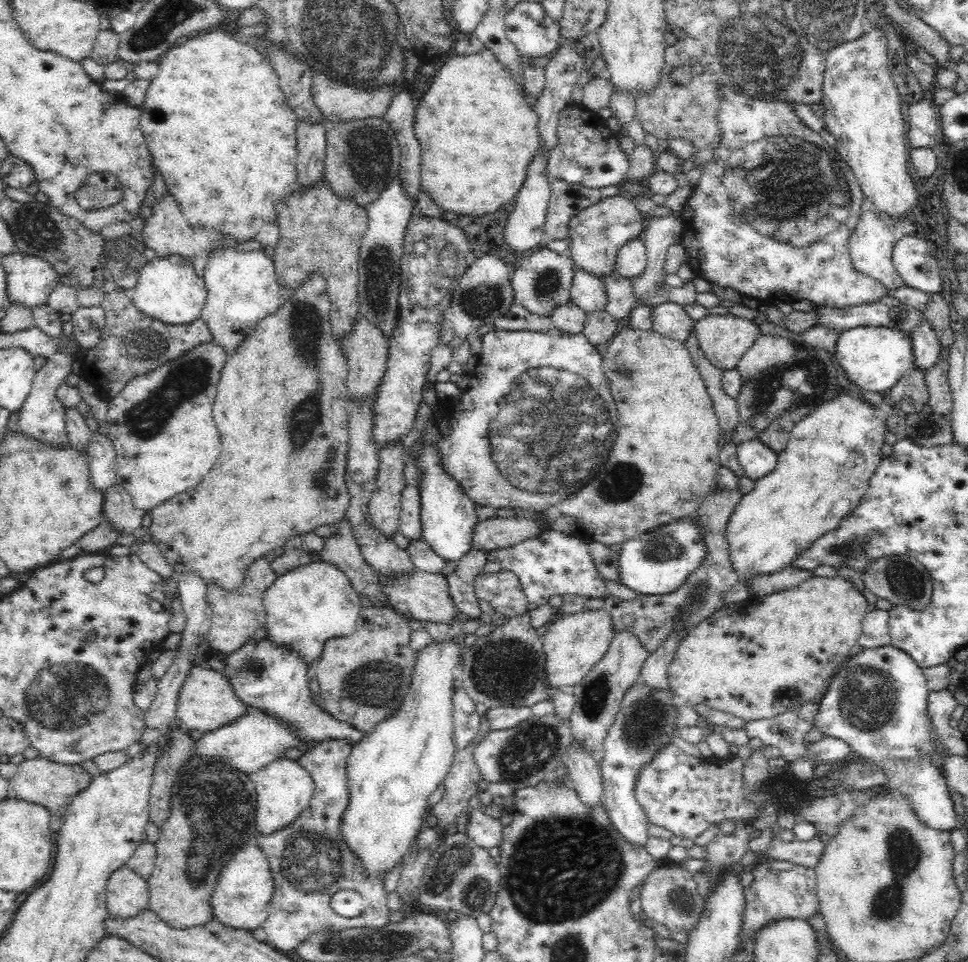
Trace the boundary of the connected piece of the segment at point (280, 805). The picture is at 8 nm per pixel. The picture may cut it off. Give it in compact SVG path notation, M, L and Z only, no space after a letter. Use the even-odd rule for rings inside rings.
M276 759L263 766L253 776L253 788L256 798L256 836L266 837L269 834L286 829L311 804L315 786L308 773L300 768L298 760Z

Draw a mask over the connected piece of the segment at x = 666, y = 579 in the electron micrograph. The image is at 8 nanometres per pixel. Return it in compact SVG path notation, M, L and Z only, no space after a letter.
M688 516L672 524L661 525L640 537L630 539L618 549L618 581L632 592L650 595L666 595L675 591L690 572L696 570L704 558L703 533L699 532L699 521Z

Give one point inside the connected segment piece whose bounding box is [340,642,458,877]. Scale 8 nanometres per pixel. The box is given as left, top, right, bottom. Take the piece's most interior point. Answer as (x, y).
(391, 772)

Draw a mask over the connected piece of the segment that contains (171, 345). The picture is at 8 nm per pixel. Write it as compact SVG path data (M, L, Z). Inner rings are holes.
M122 287L106 293L101 305L105 310L106 326L98 342L92 348L83 350L77 370L80 377L89 382L97 390L98 396L107 402L108 399L119 396L136 376L152 373L162 365L184 356L184 353L197 345L212 340L212 334L202 318L188 325L168 325L150 319L136 308L130 292Z

